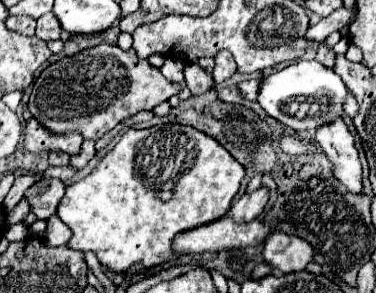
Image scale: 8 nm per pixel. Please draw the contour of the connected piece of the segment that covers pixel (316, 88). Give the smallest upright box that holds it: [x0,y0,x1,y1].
[257,59,349,131]

